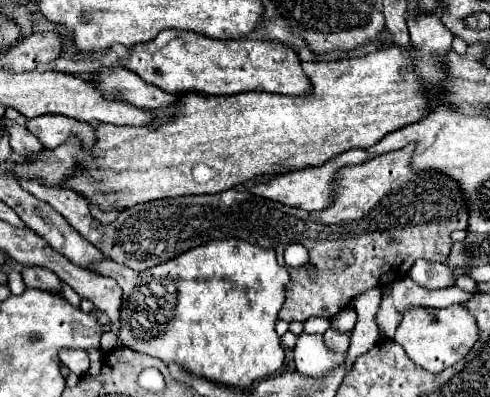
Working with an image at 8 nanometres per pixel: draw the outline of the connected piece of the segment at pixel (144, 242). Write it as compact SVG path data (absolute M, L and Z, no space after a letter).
M412 143L404 149L390 151L378 157L372 157L366 163L360 165L346 165L336 175L336 199L332 207L316 213L306 213L296 207L280 205L276 201L268 201L264 197L256 197L246 189L228 189L214 195L190 195L190 197L176 197L176 199L156 199L148 203L134 205L130 209L124 209L114 223L100 223L90 215L90 203L84 195L78 191L56 187L56 185L44 185L38 179L26 179L16 177L20 187L24 187L28 193L38 197L40 201L46 201L50 207L54 207L86 241L90 241L94 247L98 247L106 257L110 257L116 263L122 263L134 271L144 271L156 263L164 263L196 245L208 243L210 239L224 239L224 237L238 237L246 239L250 243L258 243L262 247L274 247L278 261L284 263L284 249L292 243L300 243L308 249L310 261L318 267L318 275L312 279L308 271L288 267L290 271L290 285L286 287L286 301L280 309L280 319L284 321L306 321L310 317L326 317L332 319L348 301L372 287L388 287L396 279L402 279L408 275L410 267L416 259L428 259L428 261L446 261L452 249L450 233L456 229L468 229L468 203L464 199L464 191L460 191L460 185L454 183L454 179L448 179L448 175L440 175L440 171L416 171L412 169Z

